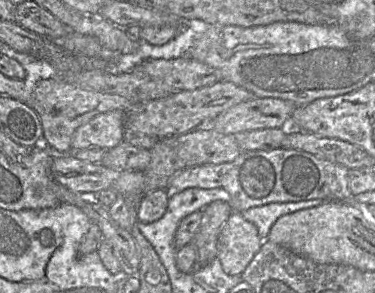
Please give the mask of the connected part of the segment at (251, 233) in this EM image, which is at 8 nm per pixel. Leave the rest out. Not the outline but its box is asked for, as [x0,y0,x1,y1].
[217,211,263,276]

